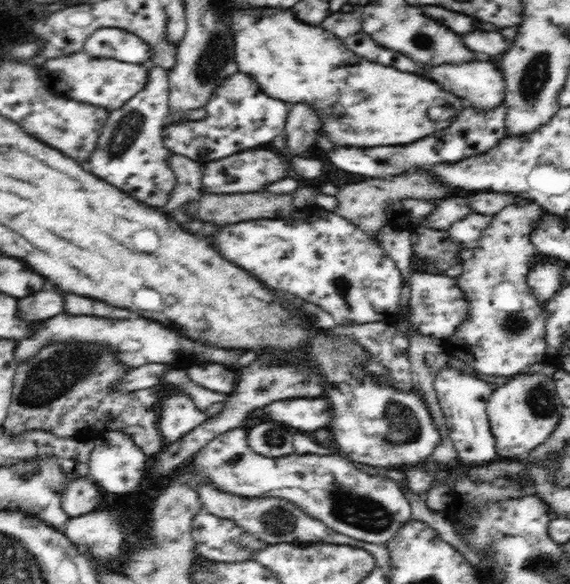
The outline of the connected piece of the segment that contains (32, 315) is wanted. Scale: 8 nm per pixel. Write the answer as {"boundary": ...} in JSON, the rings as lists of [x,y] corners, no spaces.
{"boundary":[[[55,289],[41,291],[18,301],[18,316],[26,321],[43,321],[43,319],[63,313],[63,293],[57,293]]]}

